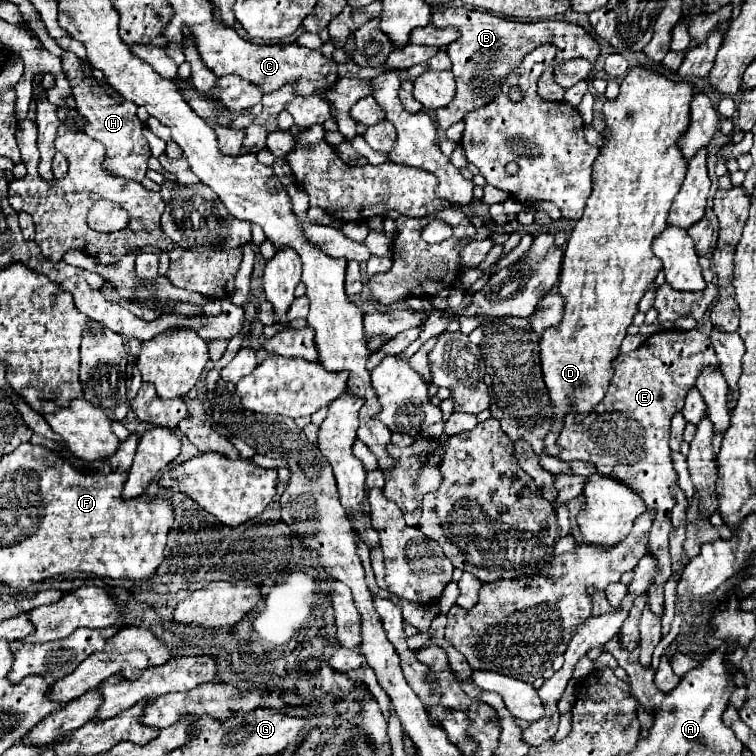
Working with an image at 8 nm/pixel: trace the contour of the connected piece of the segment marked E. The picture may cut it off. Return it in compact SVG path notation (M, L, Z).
M713 327L711 337L703 335L697 329L661 329L651 335L643 345L627 355L619 355L613 361L613 379L601 407L585 415L579 423L575 423L575 415L569 411L565 415L563 431L557 439L561 447L559 459L563 461L587 461L597 467L599 473L607 473L611 477L623 477L631 487L639 489L647 501L647 509L655 509L659 517L655 517L651 533L649 533L649 549L659 557L659 577L655 577L655 585L649 593L649 609L661 619L663 617L663 585L671 577L671 553L669 553L669 533L671 525L671 509L675 507L675 499L669 495L669 485L677 481L677 473L671 463L669 449L669 421L675 411L683 409L687 389L695 385L695 377L703 365L717 365L723 371L731 391L733 401L731 409L737 401L737 379L741 375L741 357L745 353L743 341L739 333L725 333Z

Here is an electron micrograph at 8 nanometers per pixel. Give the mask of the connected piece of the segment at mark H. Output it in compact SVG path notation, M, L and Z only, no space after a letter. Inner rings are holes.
M65 53L63 55L63 69L67 73L67 77L73 83L73 65L69 61L75 61L75 101L77 101L77 111L87 119L87 127L85 133L97 141L101 141L107 147L107 159L105 159L105 167L115 173L115 175L123 175L127 179L133 181L141 181L145 177L147 171L147 159L151 157L149 145L145 141L145 137L141 135L141 123L135 115L137 105L131 101L113 101L103 89L95 87L89 79L85 79L83 71L81 71L81 59L75 53Z

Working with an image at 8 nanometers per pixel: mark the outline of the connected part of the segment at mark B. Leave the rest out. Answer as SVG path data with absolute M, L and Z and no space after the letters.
M447 7L435 11L431 23L439 29L455 29L461 33L459 39L447 45L445 49L453 63L451 71L455 75L457 93L447 107L435 111L437 121L443 129L449 129L453 123L463 121L463 117L469 111L475 111L481 105L491 103L491 99L495 99L495 95L499 93L503 79L507 79L509 73L513 73L517 65L523 61L523 57L529 55L541 43L555 43L559 51L565 51L565 55L599 55L597 39L585 27L567 21L519 23L479 9Z

